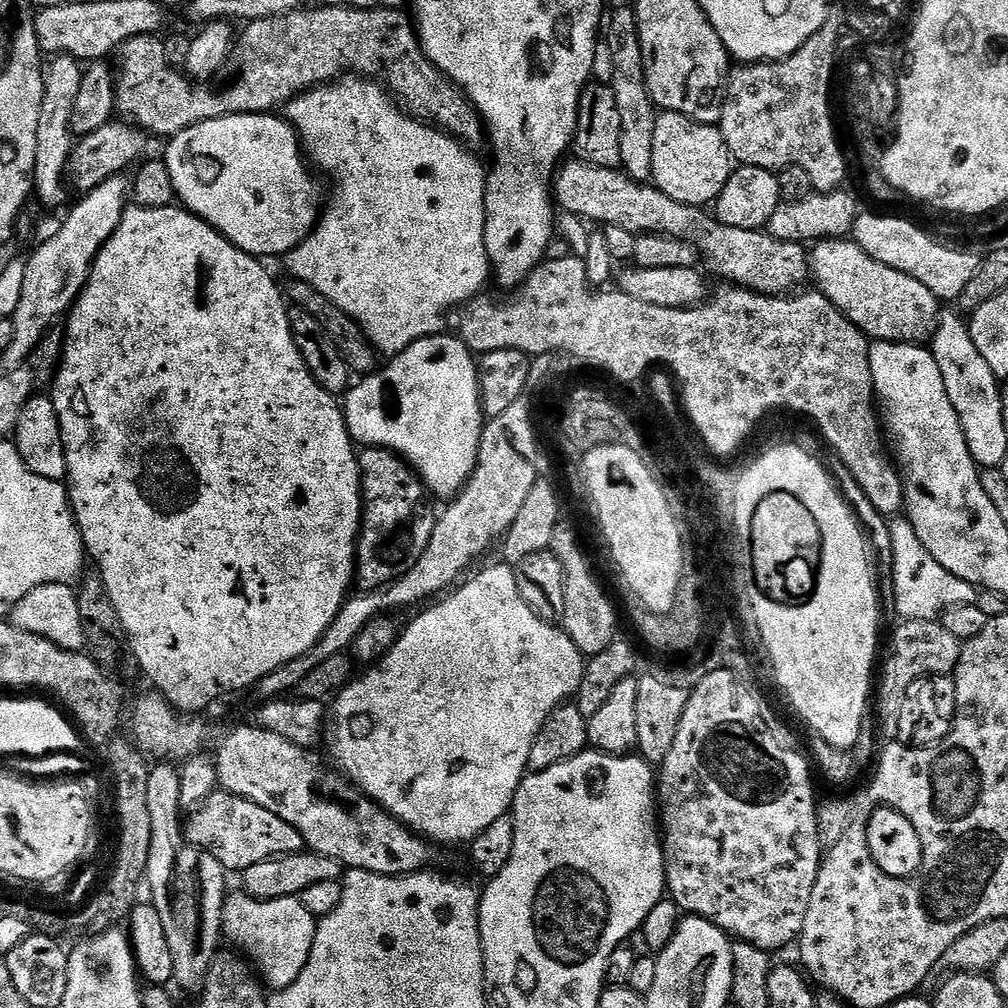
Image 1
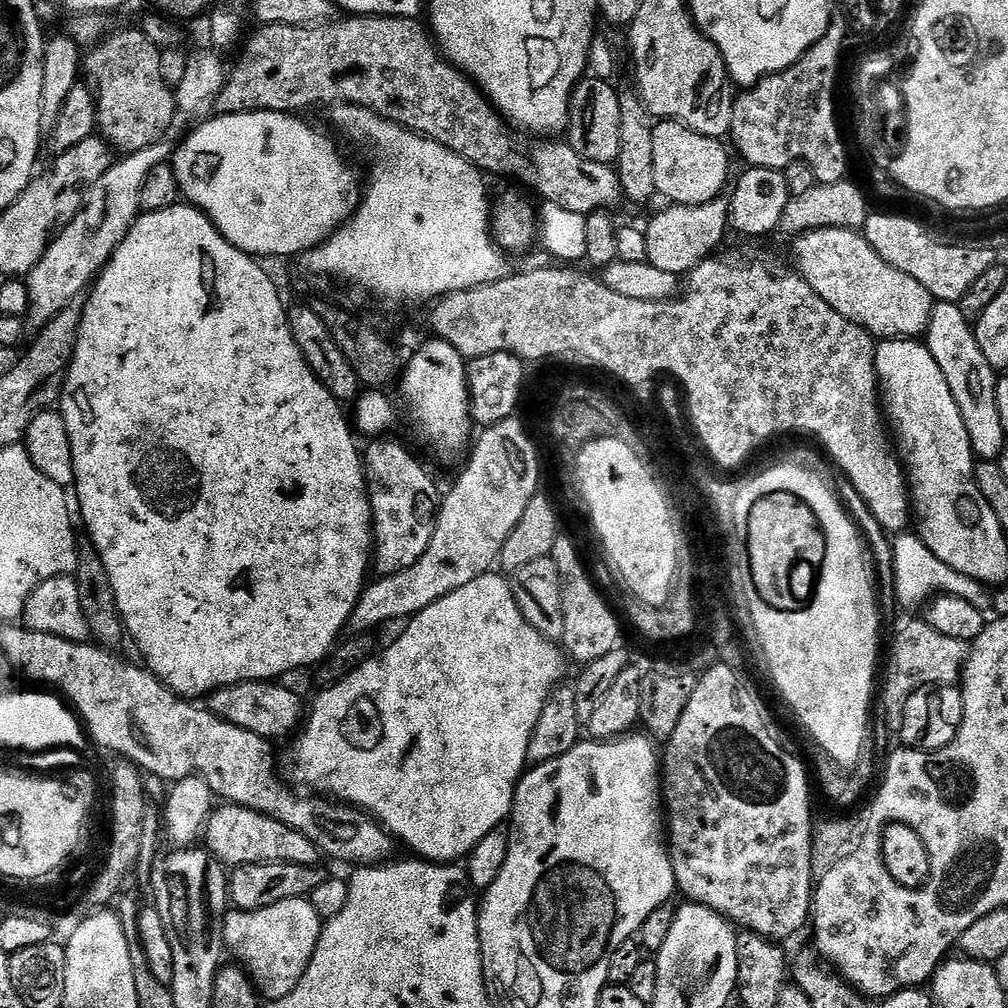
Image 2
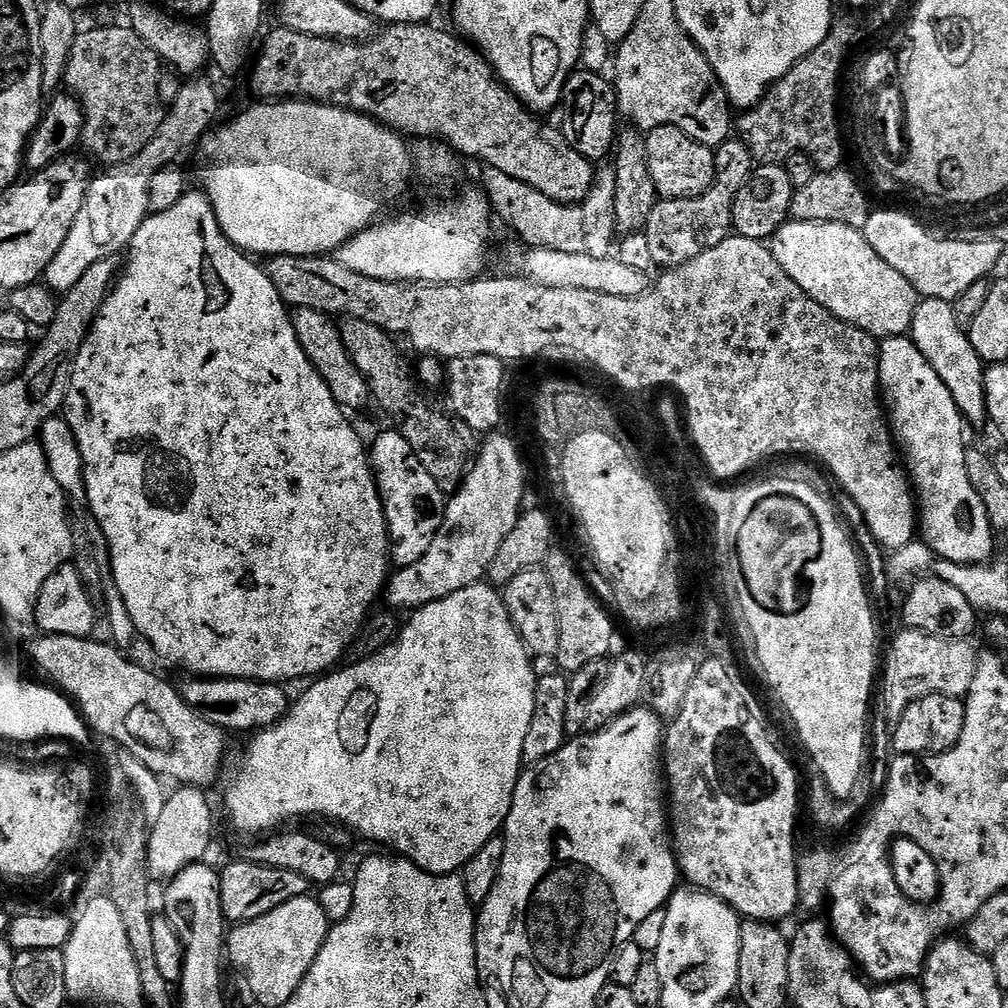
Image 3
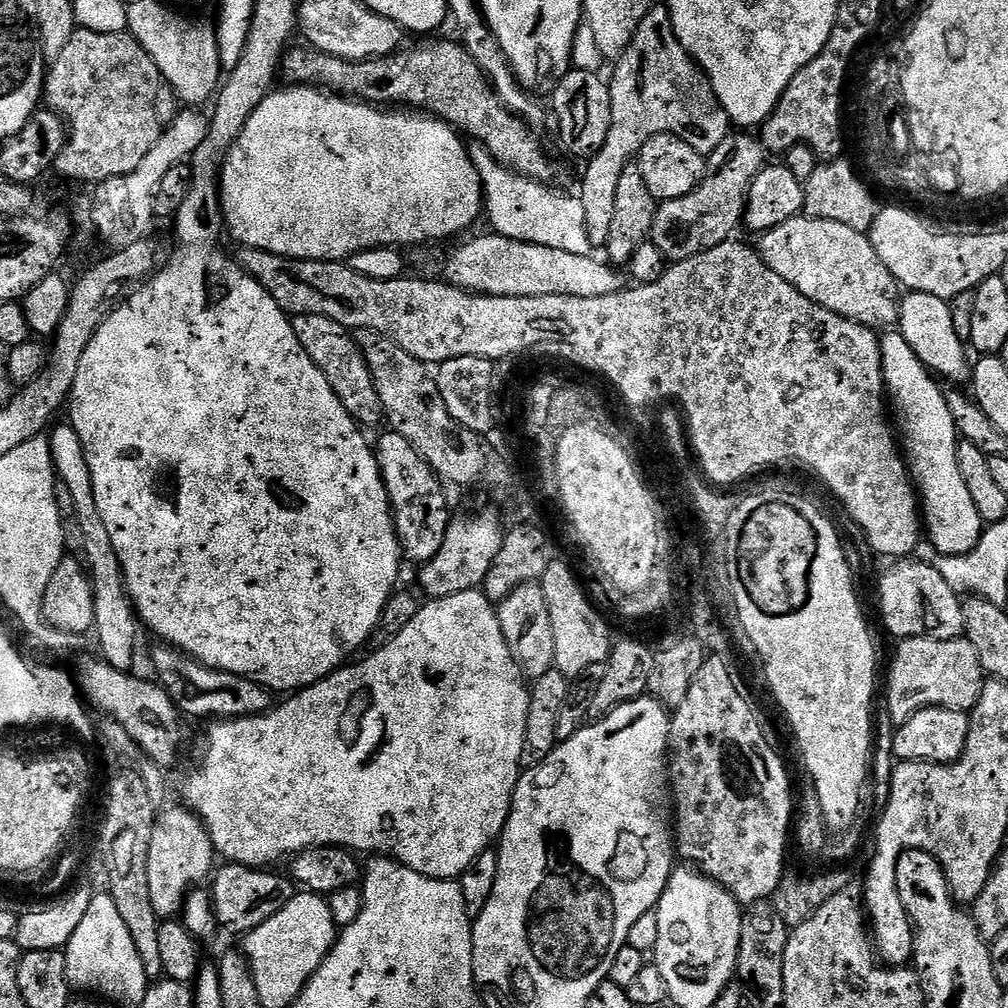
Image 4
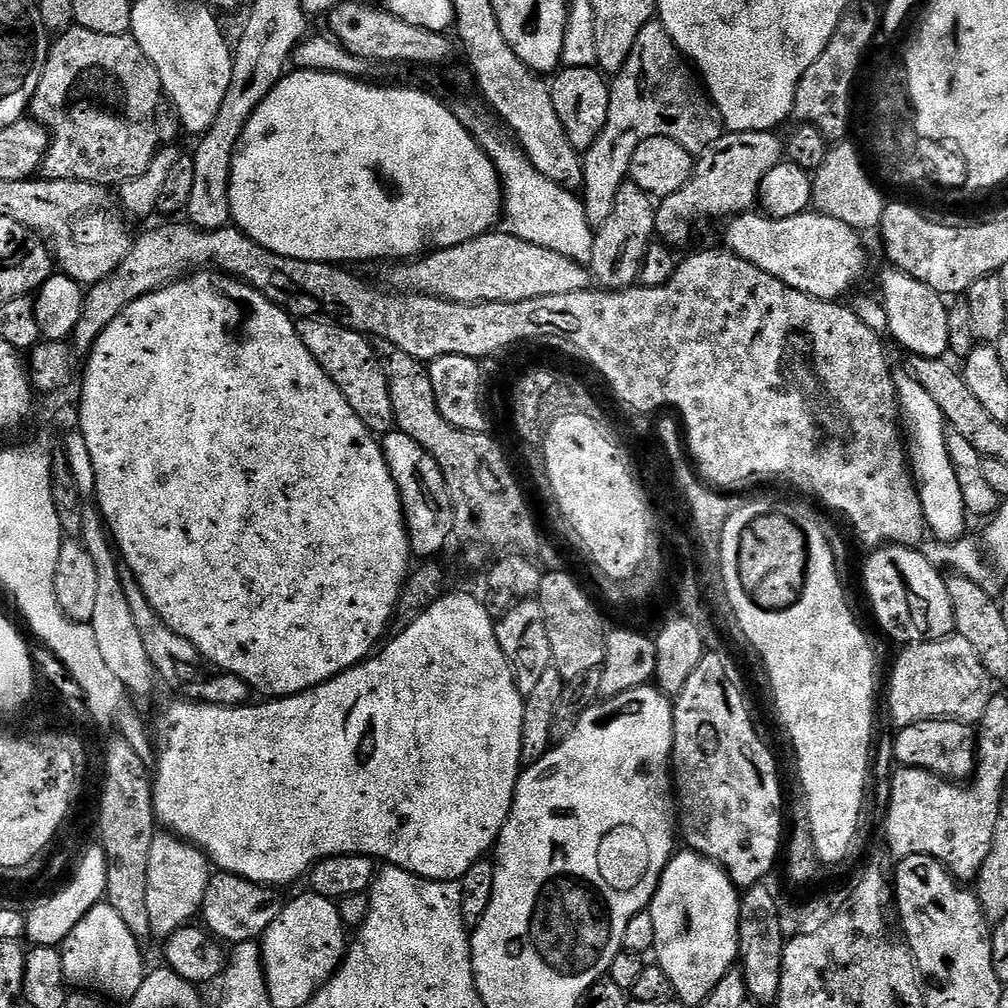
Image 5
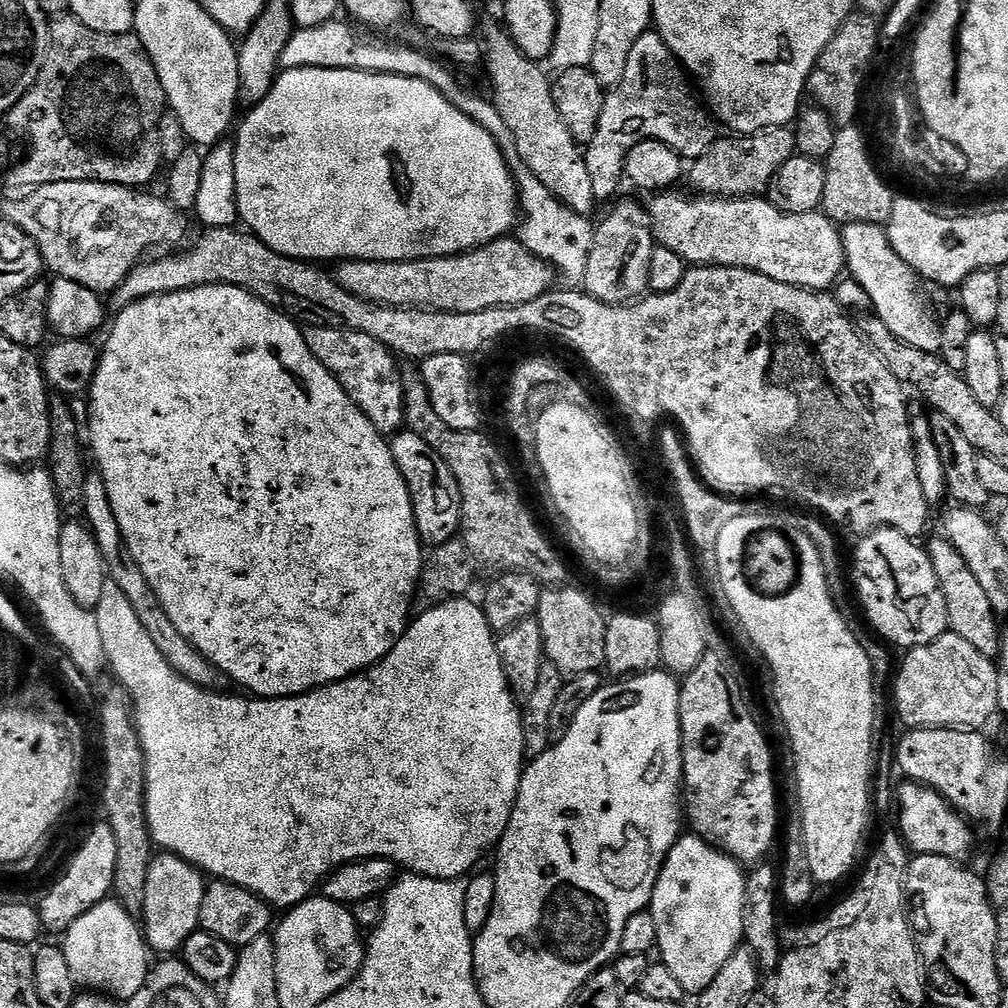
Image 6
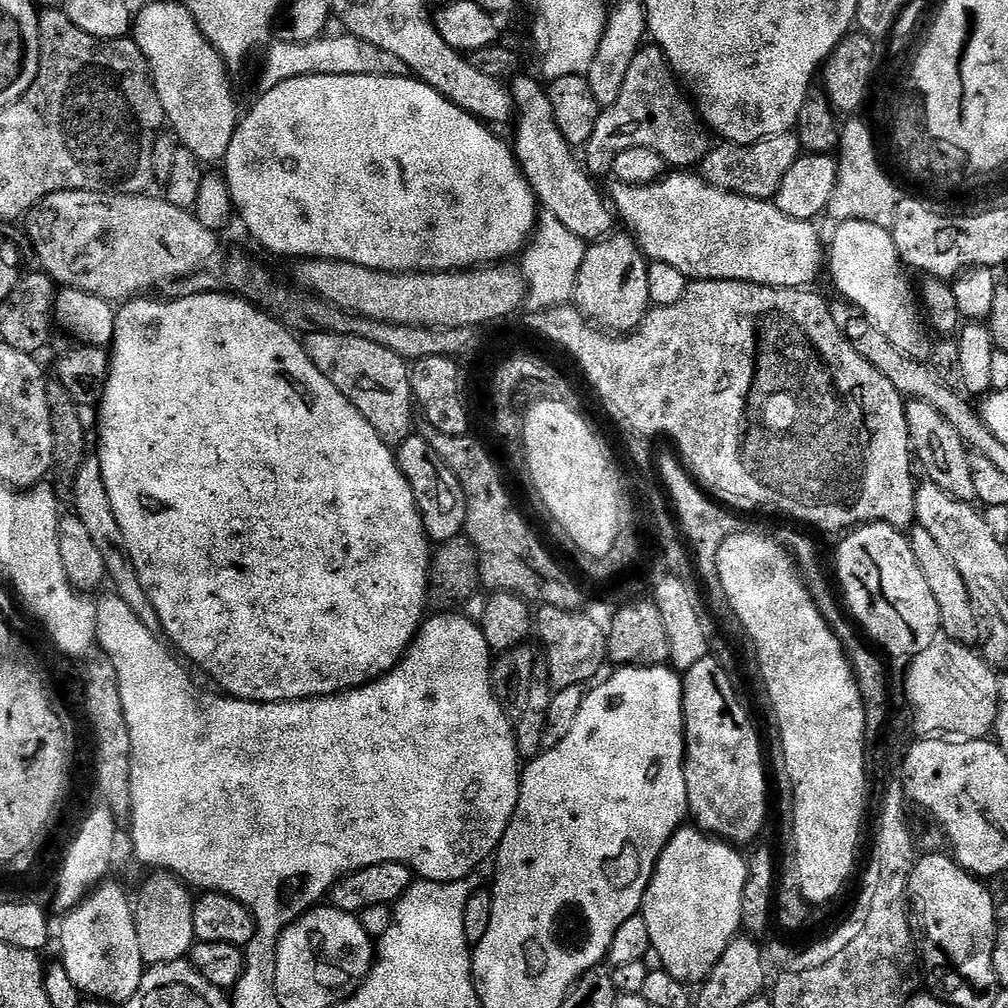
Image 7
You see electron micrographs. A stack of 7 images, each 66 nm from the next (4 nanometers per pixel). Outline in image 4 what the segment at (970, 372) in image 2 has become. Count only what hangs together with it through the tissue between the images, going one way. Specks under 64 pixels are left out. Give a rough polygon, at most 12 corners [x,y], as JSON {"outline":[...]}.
{"outline":[[908,292],[898,331],[937,377],[969,379],[949,301]]}

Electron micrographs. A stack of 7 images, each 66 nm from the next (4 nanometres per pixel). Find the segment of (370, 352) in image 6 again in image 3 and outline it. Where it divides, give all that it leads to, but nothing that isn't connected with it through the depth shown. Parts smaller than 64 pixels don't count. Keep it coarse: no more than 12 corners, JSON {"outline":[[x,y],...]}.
{"outline":[[293,308],[294,334],[306,358],[349,413],[370,404],[337,321]]}

